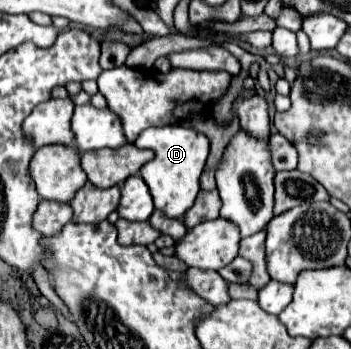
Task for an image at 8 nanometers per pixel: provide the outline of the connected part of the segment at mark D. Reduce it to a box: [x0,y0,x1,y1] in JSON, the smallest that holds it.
[134,125,210,217]

